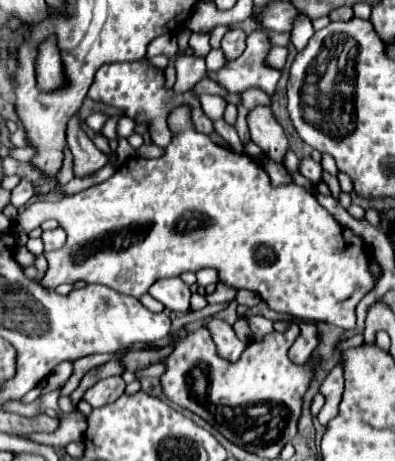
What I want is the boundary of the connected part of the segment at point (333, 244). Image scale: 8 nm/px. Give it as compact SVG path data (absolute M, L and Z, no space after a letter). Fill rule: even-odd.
M178 107L170 113L170 129L174 129L174 139L162 157L132 157L118 167L108 181L66 195L54 203L36 201L18 215L26 233L48 219L56 219L68 233L68 241L62 249L44 253L48 269L40 279L40 285L56 289L62 283L86 281L106 285L138 299L148 293L156 279L178 277L186 271L198 273L204 267L212 267L218 271L220 283L260 295L272 311L288 313L290 317L304 321L326 321L342 329L354 329L356 305L378 281L370 271L370 251L366 249L364 239L340 225L304 187L294 183L272 187L264 167L250 155L222 149L214 145L208 135L194 131L188 107ZM110 234L112 249L106 239L102 239ZM96 240L104 241L104 247L92 245Z

